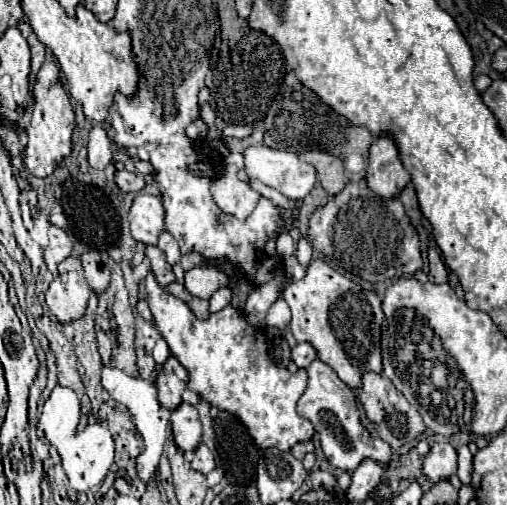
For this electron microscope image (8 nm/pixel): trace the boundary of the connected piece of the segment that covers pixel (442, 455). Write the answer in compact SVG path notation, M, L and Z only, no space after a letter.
M433 443L423 459L423 473L437 483L457 471L457 451L451 443Z

